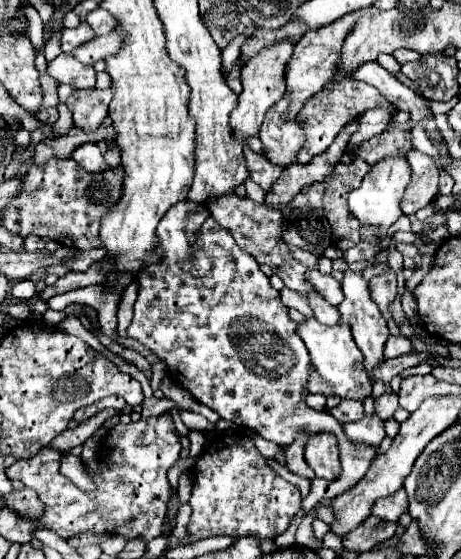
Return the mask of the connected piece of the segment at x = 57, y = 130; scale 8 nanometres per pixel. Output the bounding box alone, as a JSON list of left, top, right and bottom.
[46,104,72,138]

